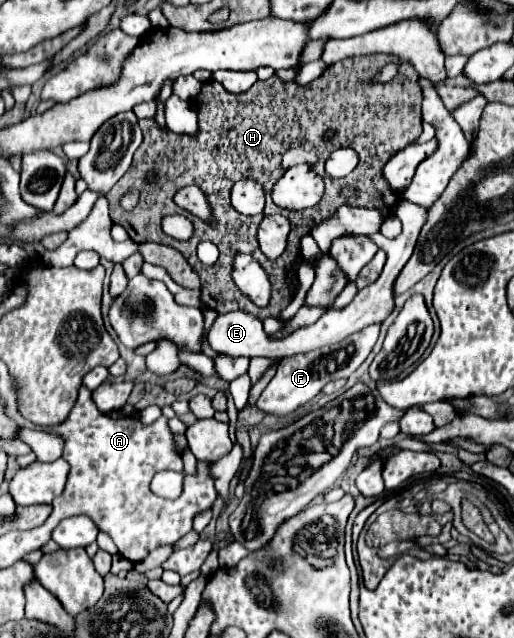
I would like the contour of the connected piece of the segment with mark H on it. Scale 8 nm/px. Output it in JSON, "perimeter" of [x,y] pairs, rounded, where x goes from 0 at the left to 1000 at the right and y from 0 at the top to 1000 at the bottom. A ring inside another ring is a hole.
{"perimeter":[[[732,83],[732,86],[700,86],[700,89],[677,89],[669,96],[658,96],[642,105],[634,105],[634,111],[615,124],[607,127],[603,133],[576,133],[576,130],[553,130],[545,127],[537,118],[525,121],[521,127],[498,127],[482,143],[475,146],[447,146],[440,143],[424,127],[416,124],[405,124],[397,127],[397,139],[389,139],[389,152],[381,152],[377,158],[377,171],[385,177],[385,205],[381,212],[374,215],[362,215],[362,212],[342,212],[335,205],[319,205],[304,196],[304,187],[296,190],[280,190],[272,187],[272,202],[280,208],[280,221],[276,227],[265,234],[261,240],[261,252],[253,259],[253,265],[245,268],[245,274],[218,293],[218,303],[206,306],[210,318],[214,318],[214,340],[222,350],[237,353],[253,375],[265,378],[265,381],[280,381],[280,378],[300,378],[300,381],[319,381],[319,384],[331,384],[339,390],[346,390],[362,406],[366,412],[374,415],[374,422],[385,428],[389,440],[393,440],[393,478],[405,481],[405,484],[416,484],[424,491],[444,491],[444,487],[459,487],[459,478],[467,487],[479,487],[502,500],[514,500],[514,497],[541,497],[545,487],[568,472],[568,459],[560,453],[560,444],[556,444],[556,428],[560,428],[560,418],[576,409],[576,400],[584,393],[584,371],[603,365],[607,356],[623,346],[630,346],[634,340],[646,337],[650,328],[658,328],[661,321],[669,318],[681,318],[689,324],[751,324],[755,334],[767,334],[770,328],[770,318],[774,318],[774,303],[759,296],[759,290],[747,284],[743,277],[743,262],[747,255],[770,240],[778,237],[782,230],[798,227],[817,208],[821,208],[821,187],[817,187],[817,161],[821,161],[821,139],[813,133],[813,114],[802,102],[794,102],[790,96],[778,102],[778,111],[770,118],[767,127],[759,130],[747,130],[747,133],[724,133],[720,124],[724,118],[732,118],[751,99],[759,96],[770,96],[770,86],[751,86],[751,83]],[[634,205],[654,205],[654,212],[646,218],[630,218],[630,208]],[[572,224],[623,224],[623,234],[619,234],[619,249],[623,249],[623,259],[642,246],[646,237],[661,234],[661,230],[689,230],[700,252],[693,259],[693,265],[665,277],[665,281],[650,281],[642,274],[634,274],[630,268],[630,259],[626,262],[615,262],[615,268],[630,277],[634,284],[634,299],[630,299],[630,309],[626,315],[615,321],[615,324],[603,324],[603,328],[591,328],[591,331],[556,331],[556,328],[545,328],[541,321],[529,318],[529,309],[525,309],[525,299],[529,299],[529,290],[541,284],[541,277],[553,274],[553,265],[549,265],[549,243],[568,234]],[[467,281],[494,281],[502,284],[510,293],[514,293],[514,303],[518,303],[518,324],[514,324],[514,337],[525,337],[525,334],[549,334],[560,340],[564,346],[564,368],[560,368],[560,384],[556,384],[556,393],[537,406],[537,409],[525,409],[521,403],[514,403],[514,397],[502,390],[502,375],[498,375],[498,359],[510,346],[510,337],[498,337],[498,340],[479,340],[479,337],[467,337],[455,331],[455,324],[447,321],[447,296],[459,284]],[[358,290],[385,290],[393,296],[397,306],[405,306],[405,318],[409,318],[409,328],[412,328],[412,350],[401,350],[393,346],[389,340],[366,334],[362,328],[350,328],[342,318],[339,318],[339,303],[358,293]],[[669,293],[689,293],[693,296],[693,306],[689,309],[665,309],[661,299]],[[245,296],[268,296],[272,299],[272,315],[268,321],[261,324],[261,331],[245,334],[241,328],[230,324],[230,315],[233,309],[245,303]],[[339,334],[350,334],[350,337],[362,337],[374,350],[377,350],[377,371],[370,378],[346,378],[346,375],[335,375],[327,368],[319,368],[319,362],[311,359],[311,346],[315,340],[323,337],[339,337]],[[389,378],[412,378],[416,384],[424,384],[428,390],[428,406],[416,412],[416,415],[393,415],[389,406],[381,403],[381,387]],[[471,393],[471,397],[486,397],[498,403],[498,409],[521,425],[525,431],[525,440],[529,440],[529,472],[518,484],[506,484],[498,481],[482,466],[475,466],[459,447],[451,444],[451,406],[455,400]]]}

